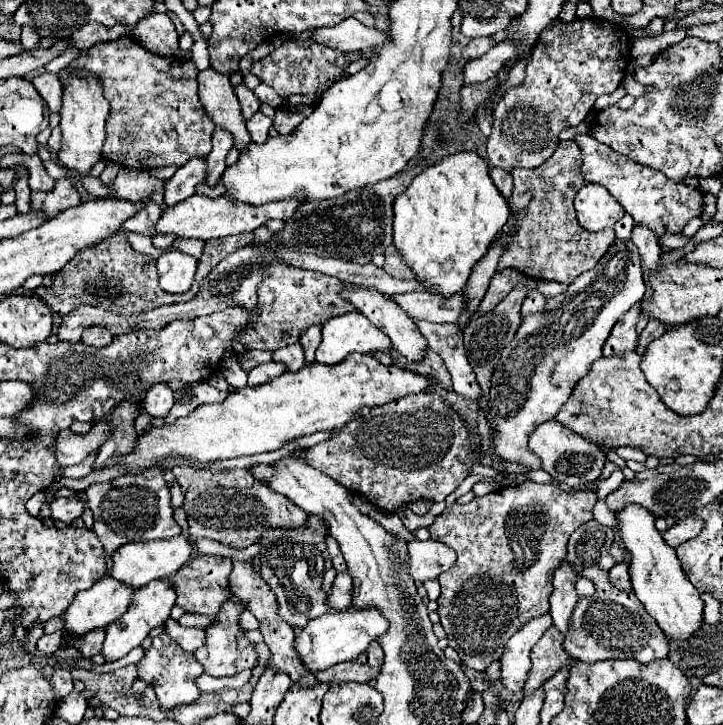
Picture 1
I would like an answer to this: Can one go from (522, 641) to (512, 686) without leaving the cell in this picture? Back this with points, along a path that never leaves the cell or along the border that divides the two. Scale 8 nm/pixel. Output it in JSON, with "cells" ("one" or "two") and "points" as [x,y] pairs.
{"cells":"one","points":[[511,673]]}

